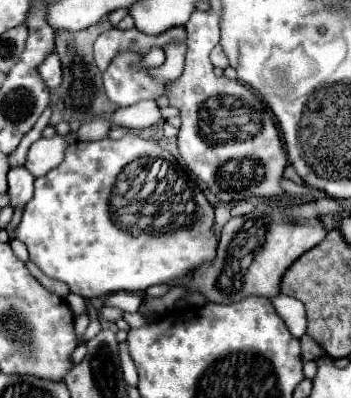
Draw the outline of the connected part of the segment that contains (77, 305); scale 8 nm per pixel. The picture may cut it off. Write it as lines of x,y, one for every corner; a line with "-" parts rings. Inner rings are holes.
70,293
66,300
75,316
79,316
87,312
86,300
80,295

